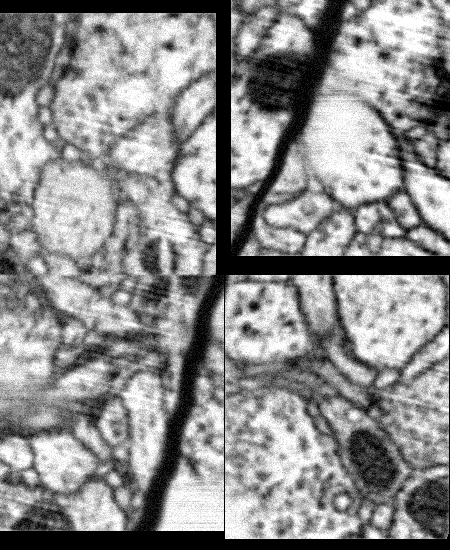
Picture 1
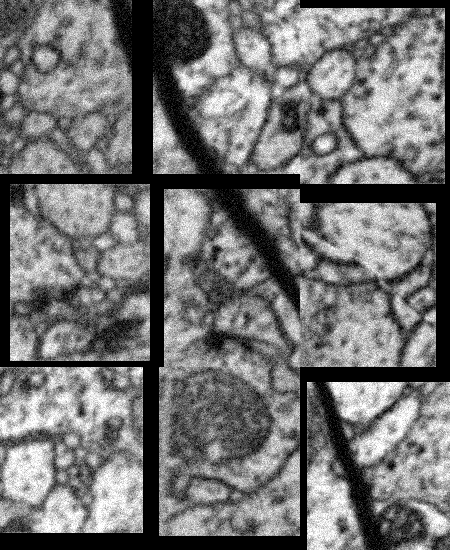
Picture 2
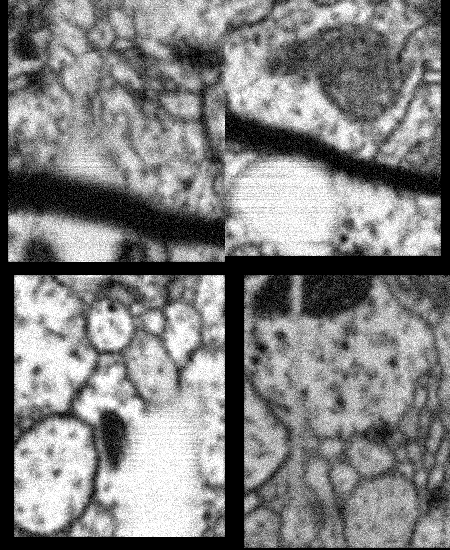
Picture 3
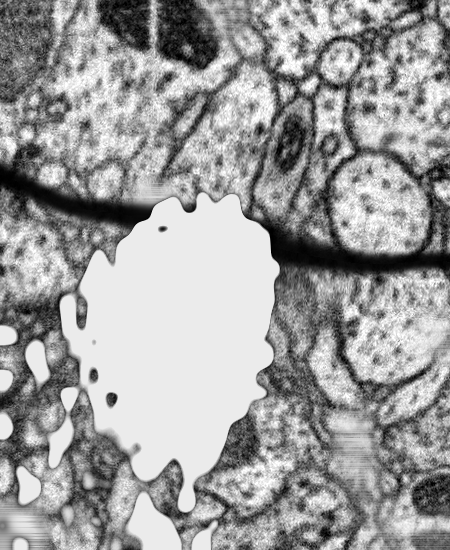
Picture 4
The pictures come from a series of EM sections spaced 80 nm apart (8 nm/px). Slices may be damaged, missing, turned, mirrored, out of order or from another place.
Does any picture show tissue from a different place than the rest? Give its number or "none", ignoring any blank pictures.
none

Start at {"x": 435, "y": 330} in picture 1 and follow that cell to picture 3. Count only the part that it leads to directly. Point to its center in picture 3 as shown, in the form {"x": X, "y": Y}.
{"x": 335, "y": 78}

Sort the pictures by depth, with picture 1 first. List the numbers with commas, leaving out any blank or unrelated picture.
1, 4, 2, 3

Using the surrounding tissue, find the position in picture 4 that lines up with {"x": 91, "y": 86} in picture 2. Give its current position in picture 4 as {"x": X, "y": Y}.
{"x": 98, "y": 140}

